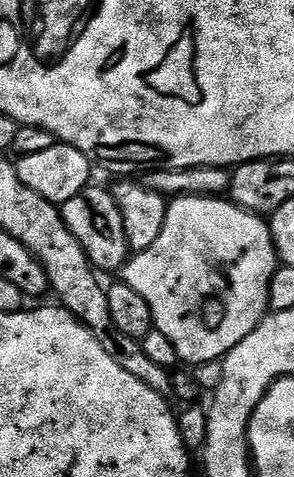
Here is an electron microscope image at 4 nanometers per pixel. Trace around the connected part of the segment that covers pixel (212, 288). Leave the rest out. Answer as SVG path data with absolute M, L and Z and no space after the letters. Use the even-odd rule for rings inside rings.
M181 195L169 200L166 223L162 223L162 235L158 235L157 241L146 247L146 251L129 256L122 270L122 281L150 303L153 326L174 343L180 361L204 367L209 361L224 358L264 320L270 309L270 283L277 268L272 226L261 214L251 213L223 196Z

